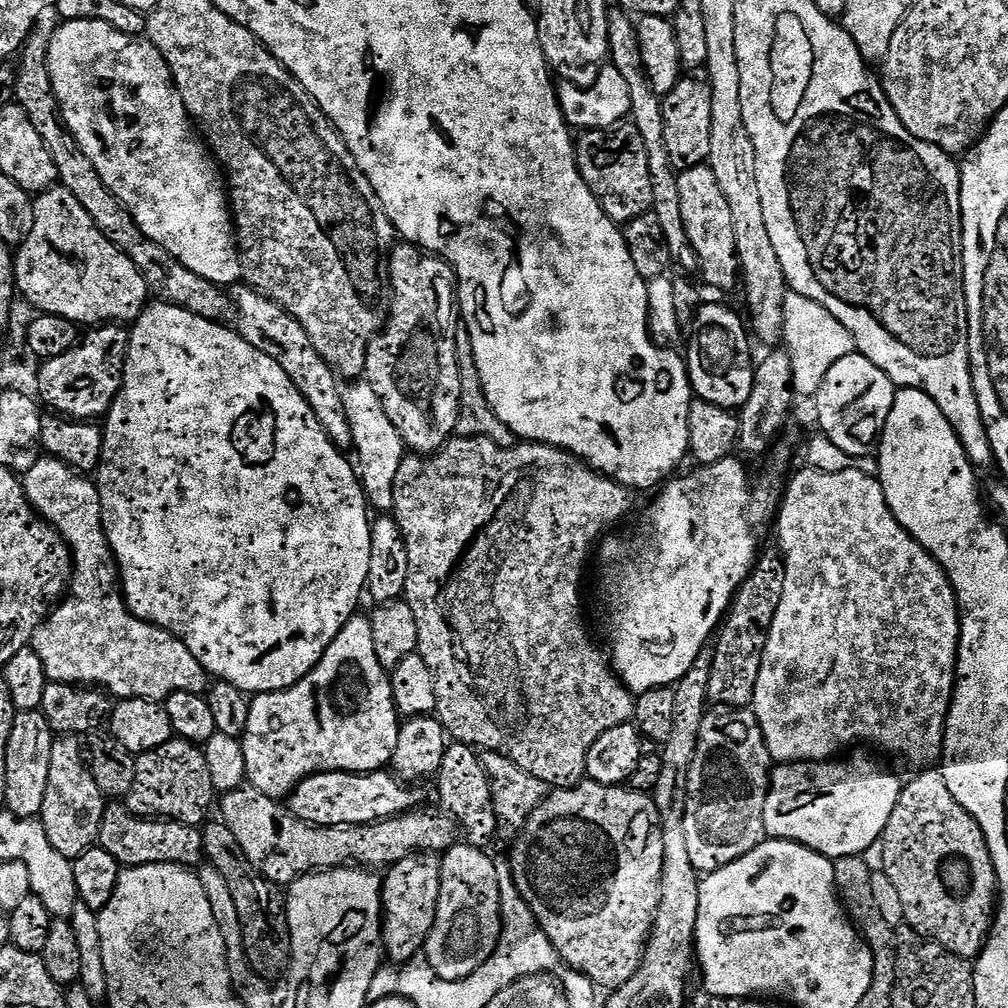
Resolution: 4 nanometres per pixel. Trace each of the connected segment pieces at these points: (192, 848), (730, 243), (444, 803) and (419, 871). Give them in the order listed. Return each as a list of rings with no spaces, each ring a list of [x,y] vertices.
[[[112,802],[107,805],[101,822],[98,844],[99,847],[105,848],[119,864],[130,868],[147,864],[196,866],[205,859],[204,837],[199,827],[179,824],[177,820],[167,818],[141,818],[132,813],[123,803]]]
[[[699,164],[679,173],[677,182],[682,222],[685,223],[690,246],[697,256],[699,275],[704,275],[704,280],[710,287],[728,292],[735,284],[737,287],[742,276],[740,255],[736,253],[734,214],[730,214],[730,202],[726,202],[726,194],[722,194],[722,186],[718,186],[718,178],[714,178],[714,170],[708,164]]]
[[[449,743],[444,761],[434,783],[440,791],[439,807],[456,821],[473,848],[483,849],[496,836],[498,817],[492,801],[492,783],[484,769],[477,749],[467,744]]]
[[[417,854],[402,858],[402,862],[387,869],[388,877],[382,880],[382,923],[384,926],[384,951],[387,959],[403,966],[423,949],[428,941],[440,898],[440,862],[436,854]]]

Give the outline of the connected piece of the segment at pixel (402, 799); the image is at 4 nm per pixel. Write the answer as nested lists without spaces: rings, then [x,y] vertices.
[[[391,771],[378,772],[320,772],[317,776],[310,776],[287,797],[286,807],[289,812],[302,822],[312,824],[316,828],[346,828],[361,824],[377,824],[380,820],[391,820],[393,816],[402,816],[417,807],[416,796],[411,787],[405,786]]]

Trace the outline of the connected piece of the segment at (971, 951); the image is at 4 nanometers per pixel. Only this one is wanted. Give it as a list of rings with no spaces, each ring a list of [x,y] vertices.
[[[932,770],[921,771],[924,772],[921,776],[910,784],[905,783],[900,789],[898,806],[894,806],[894,814],[890,814],[890,822],[886,822],[882,837],[882,870],[890,878],[890,882],[894,882],[895,889],[902,897],[907,927],[925,940],[941,944],[947,952],[953,952],[972,962],[979,956],[980,949],[988,938],[998,907],[996,867],[978,822],[957,802],[954,794],[950,794],[950,786],[946,786],[943,771],[928,771]]]

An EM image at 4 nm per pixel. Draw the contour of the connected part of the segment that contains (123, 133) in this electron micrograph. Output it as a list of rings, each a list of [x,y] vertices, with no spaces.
[[[66,20],[59,26],[61,28],[56,33],[51,33],[48,42],[48,69],[50,70],[50,78],[54,82],[54,94],[60,103],[60,111],[64,117],[65,126],[68,127],[72,137],[76,139],[78,146],[86,154],[86,158],[90,158],[90,162],[94,162],[94,170],[98,170],[102,182],[106,182],[108,189],[123,202],[128,213],[138,222],[140,229],[151,240],[161,244],[178,263],[194,270],[194,274],[198,274],[215,284],[221,286],[239,285],[244,274],[244,268],[240,265],[240,250],[234,231],[234,221],[230,215],[230,192],[226,187],[221,165],[212,155],[207,143],[198,135],[194,121],[188,115],[186,106],[180,97],[180,91],[172,80],[172,71],[168,69],[168,63],[165,62],[163,54],[147,38],[127,36],[118,30],[114,30],[106,22]]]

